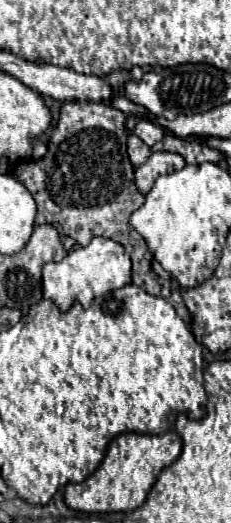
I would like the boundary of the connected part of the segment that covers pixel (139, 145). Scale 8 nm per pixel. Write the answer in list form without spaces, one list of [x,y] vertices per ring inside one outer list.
[[[131,133],[129,135],[129,141],[127,141],[127,155],[129,155],[133,167],[139,167],[139,165],[143,165],[149,159],[151,149],[137,135]]]

